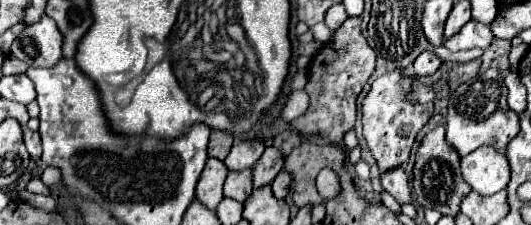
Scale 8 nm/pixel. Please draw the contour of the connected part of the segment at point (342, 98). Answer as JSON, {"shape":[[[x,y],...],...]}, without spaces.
{"shape":[[[347,18],[337,30],[335,38],[319,48],[317,56],[313,58],[309,68],[309,82],[305,86],[311,98],[311,106],[301,118],[291,122],[295,132],[301,132],[305,136],[321,134],[333,144],[341,142],[343,134],[353,128],[357,116],[357,96],[375,70],[375,52],[361,34],[359,24],[361,18]]]}

